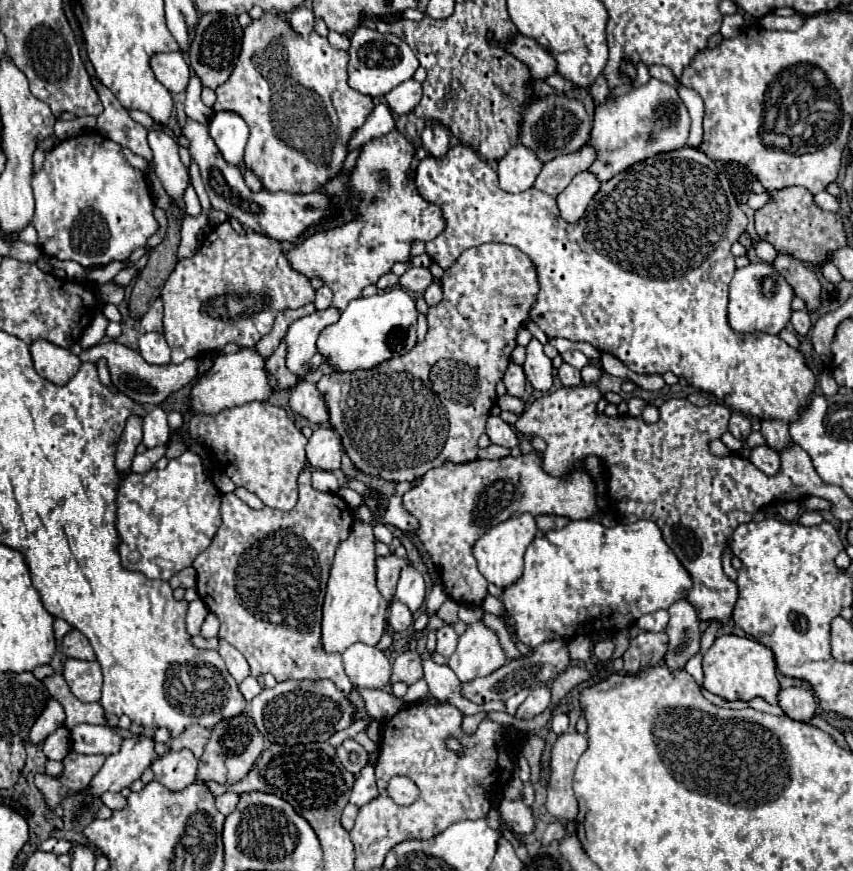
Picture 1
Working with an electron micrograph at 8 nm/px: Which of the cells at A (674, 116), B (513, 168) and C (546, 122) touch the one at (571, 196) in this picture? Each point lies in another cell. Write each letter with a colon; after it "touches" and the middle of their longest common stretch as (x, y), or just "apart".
A: touches (593, 174)
B: apart
C: apart

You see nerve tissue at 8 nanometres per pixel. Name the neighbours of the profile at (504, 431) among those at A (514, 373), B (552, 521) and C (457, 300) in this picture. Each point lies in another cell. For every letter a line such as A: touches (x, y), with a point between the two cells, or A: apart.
A: apart
B: apart
C: touches (485, 424)

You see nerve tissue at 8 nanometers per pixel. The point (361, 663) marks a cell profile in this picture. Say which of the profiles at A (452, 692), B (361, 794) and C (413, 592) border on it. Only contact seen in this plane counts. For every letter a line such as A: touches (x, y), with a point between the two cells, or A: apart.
A: apart
B: apart
C: apart

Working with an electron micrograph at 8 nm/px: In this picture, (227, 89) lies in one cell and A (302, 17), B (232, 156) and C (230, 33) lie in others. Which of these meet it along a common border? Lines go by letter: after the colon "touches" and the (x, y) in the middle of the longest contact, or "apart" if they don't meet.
A: touches (295, 30)
B: touches (244, 122)
C: touches (236, 61)

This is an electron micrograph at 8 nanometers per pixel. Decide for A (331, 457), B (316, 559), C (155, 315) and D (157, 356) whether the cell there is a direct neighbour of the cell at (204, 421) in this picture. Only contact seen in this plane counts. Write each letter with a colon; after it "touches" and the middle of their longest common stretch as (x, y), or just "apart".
A: touches (305, 451)
B: touches (297, 494)
C: apart
D: apart

